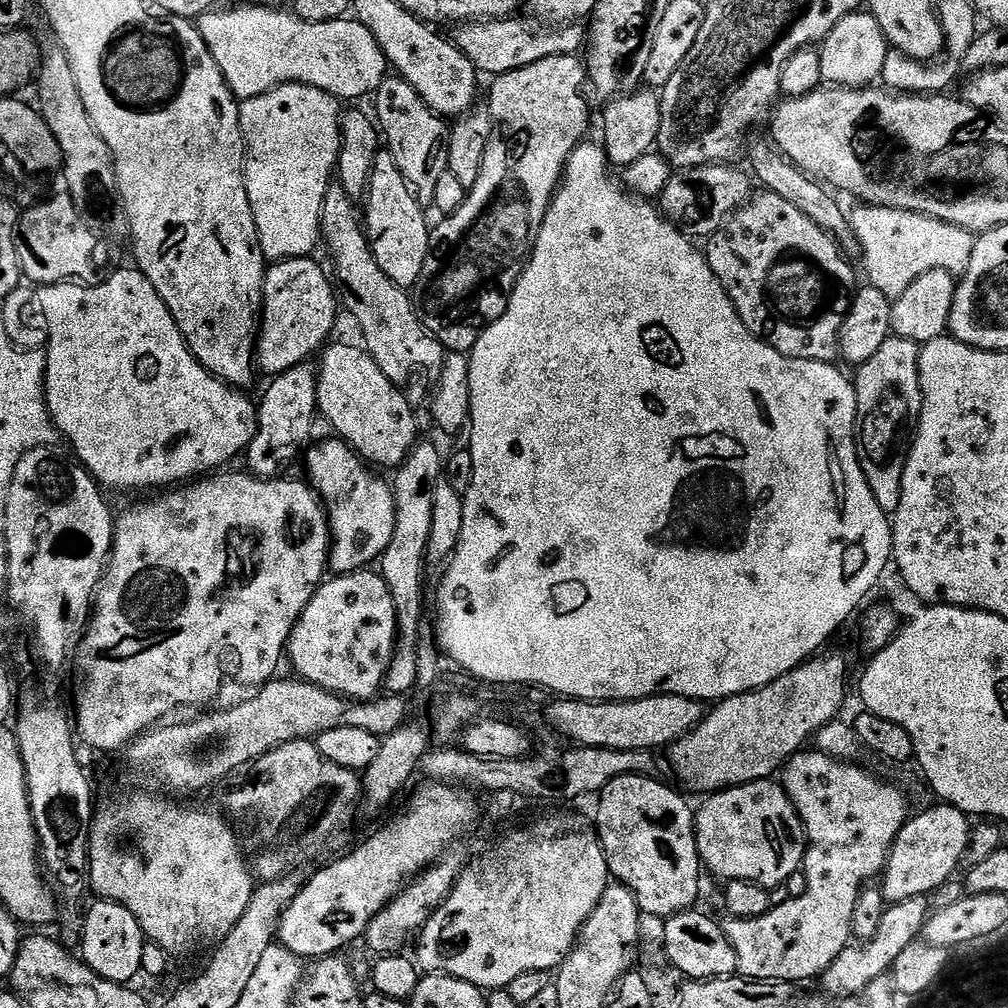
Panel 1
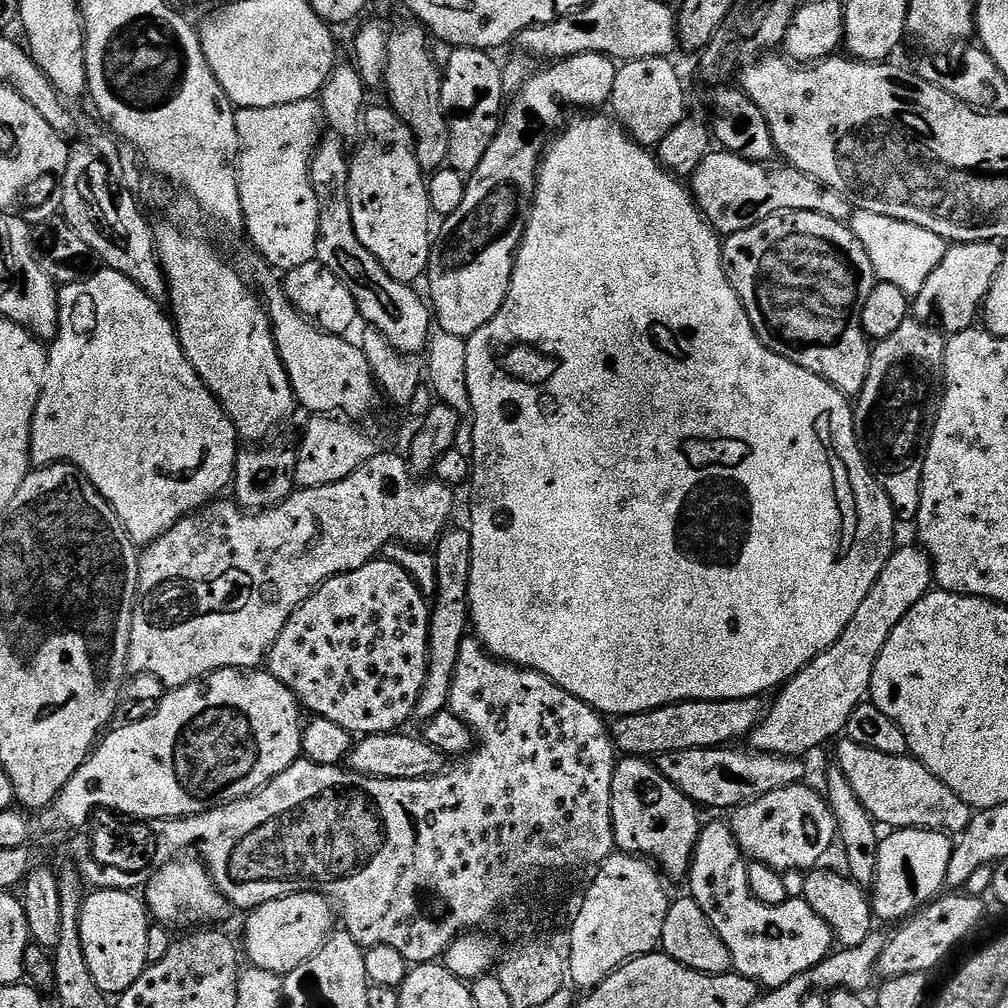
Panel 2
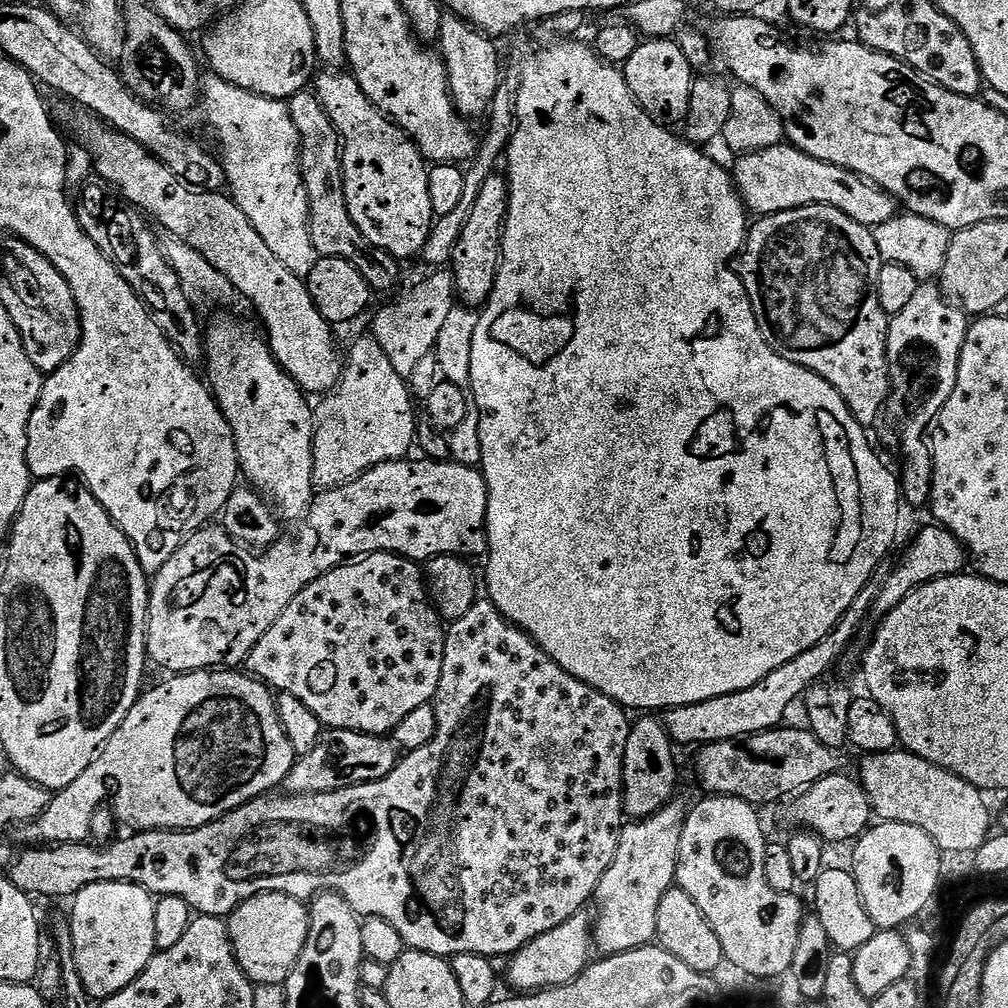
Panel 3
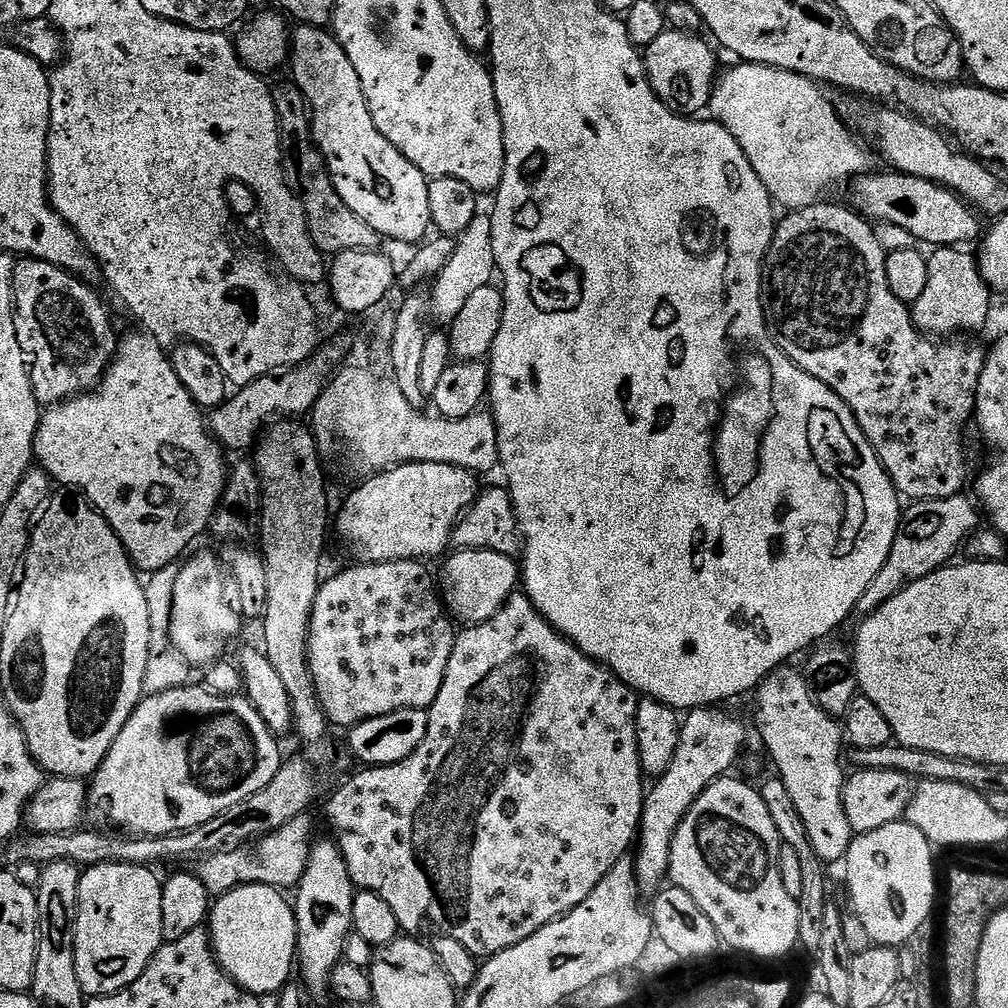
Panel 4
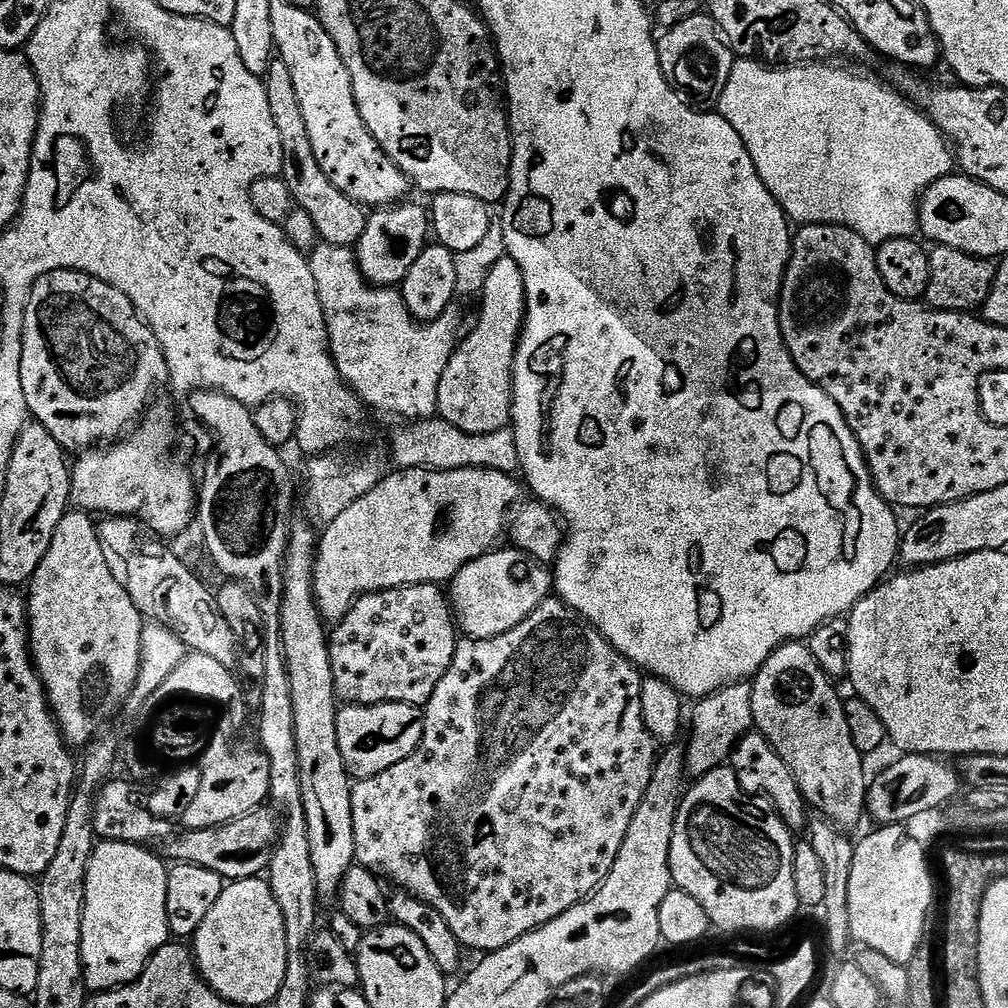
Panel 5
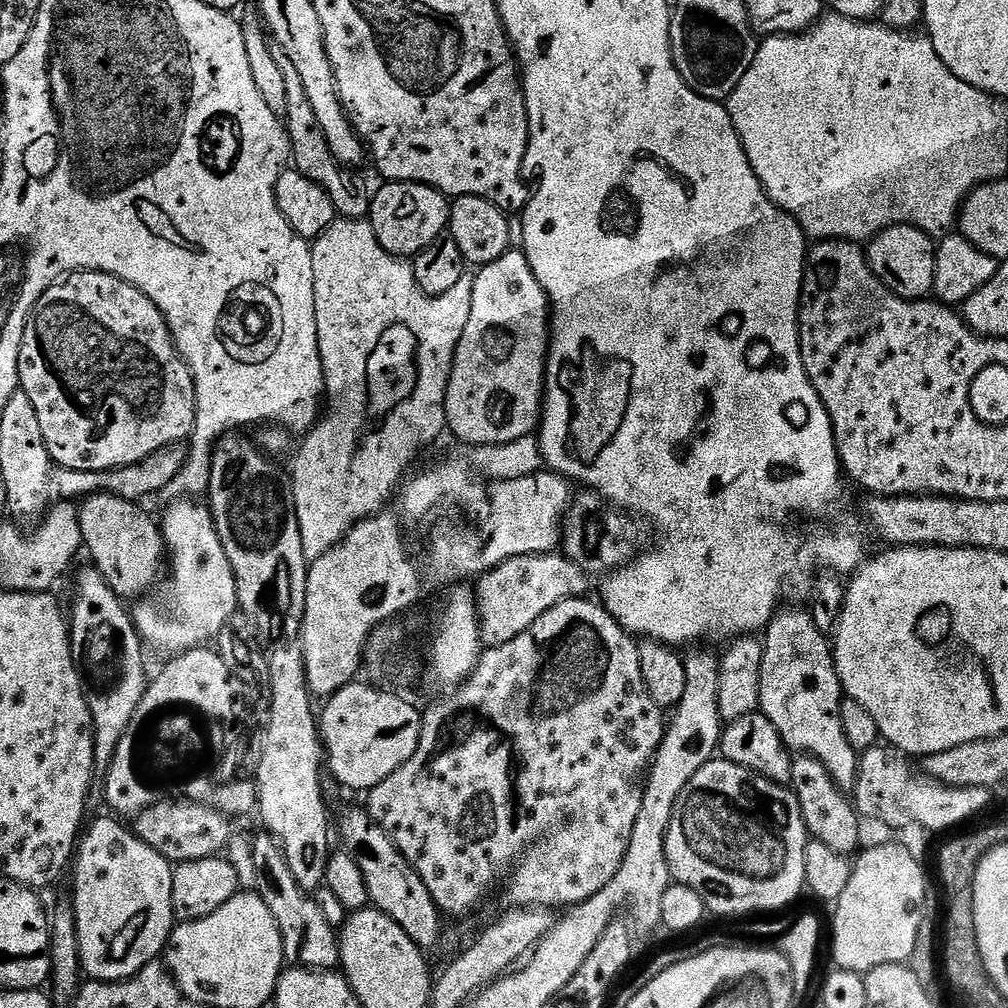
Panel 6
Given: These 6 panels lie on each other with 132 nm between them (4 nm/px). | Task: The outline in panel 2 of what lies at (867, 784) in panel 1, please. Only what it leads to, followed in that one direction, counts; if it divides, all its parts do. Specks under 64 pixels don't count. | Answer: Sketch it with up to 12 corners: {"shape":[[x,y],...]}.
{"shape":[[740,845],[692,851],[686,883],[732,967],[765,989],[833,951],[801,899],[754,898]]}

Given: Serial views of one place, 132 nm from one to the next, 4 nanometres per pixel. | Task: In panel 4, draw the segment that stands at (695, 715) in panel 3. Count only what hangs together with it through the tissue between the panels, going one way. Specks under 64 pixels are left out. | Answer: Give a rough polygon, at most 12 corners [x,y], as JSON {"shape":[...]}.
{"shape":[[961,494],[903,509],[886,566],[856,607],[874,614],[945,567],[982,524]]}

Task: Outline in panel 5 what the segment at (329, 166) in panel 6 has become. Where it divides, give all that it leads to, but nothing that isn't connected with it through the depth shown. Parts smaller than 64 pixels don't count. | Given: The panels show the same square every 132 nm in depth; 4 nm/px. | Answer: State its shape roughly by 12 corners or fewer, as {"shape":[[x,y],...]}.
{"shape":[[286,62],[263,82],[282,179],[321,241],[354,246],[369,213],[310,150]]}

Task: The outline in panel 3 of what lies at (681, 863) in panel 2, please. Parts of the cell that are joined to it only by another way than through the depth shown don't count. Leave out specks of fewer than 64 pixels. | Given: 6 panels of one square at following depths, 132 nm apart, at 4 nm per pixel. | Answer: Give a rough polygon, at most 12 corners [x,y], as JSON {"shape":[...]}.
{"shape":[[655,715],[628,729],[624,810],[633,821],[668,807],[676,752]]}

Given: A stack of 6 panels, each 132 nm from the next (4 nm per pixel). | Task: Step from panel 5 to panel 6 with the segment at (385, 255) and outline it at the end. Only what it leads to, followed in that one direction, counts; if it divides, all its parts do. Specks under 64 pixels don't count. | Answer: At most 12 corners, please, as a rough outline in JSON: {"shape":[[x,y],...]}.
{"shape":[[384,182],[370,200],[378,242],[415,258],[445,235],[450,200]]}

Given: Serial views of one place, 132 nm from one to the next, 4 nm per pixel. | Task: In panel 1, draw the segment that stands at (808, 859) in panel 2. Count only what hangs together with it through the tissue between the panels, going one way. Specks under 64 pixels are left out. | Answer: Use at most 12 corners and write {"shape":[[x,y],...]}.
{"shape":[[775,779],[696,812],[696,848],[724,882],[769,890],[801,871],[808,835]]}

